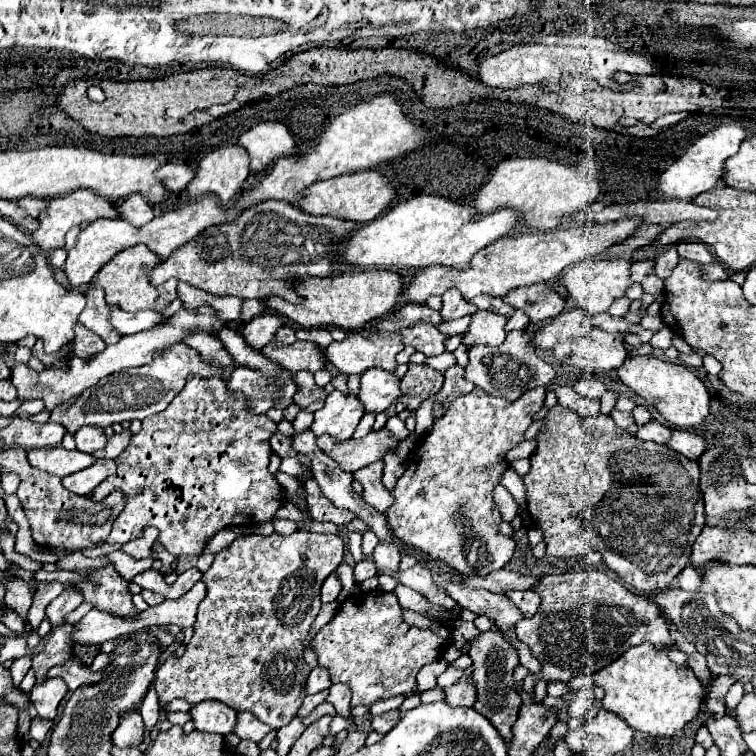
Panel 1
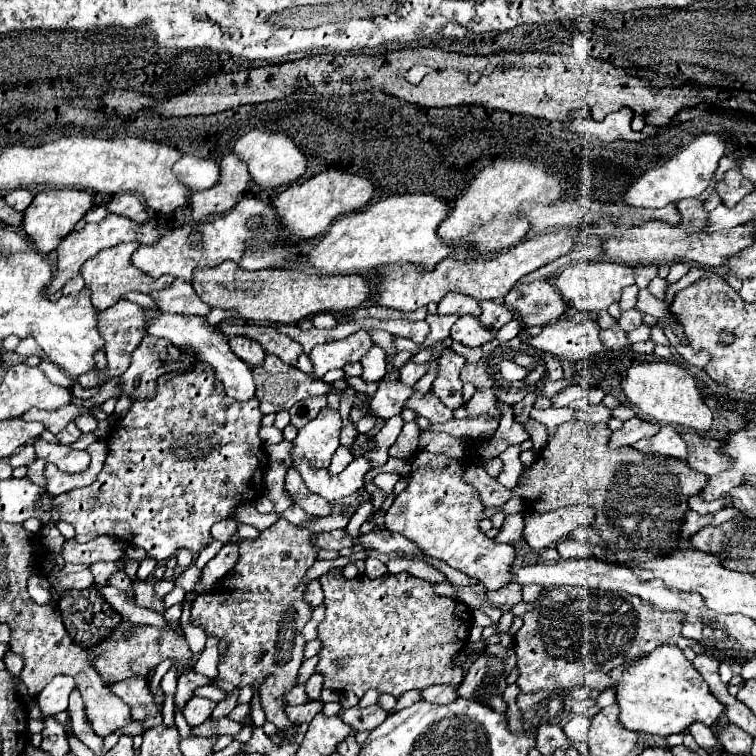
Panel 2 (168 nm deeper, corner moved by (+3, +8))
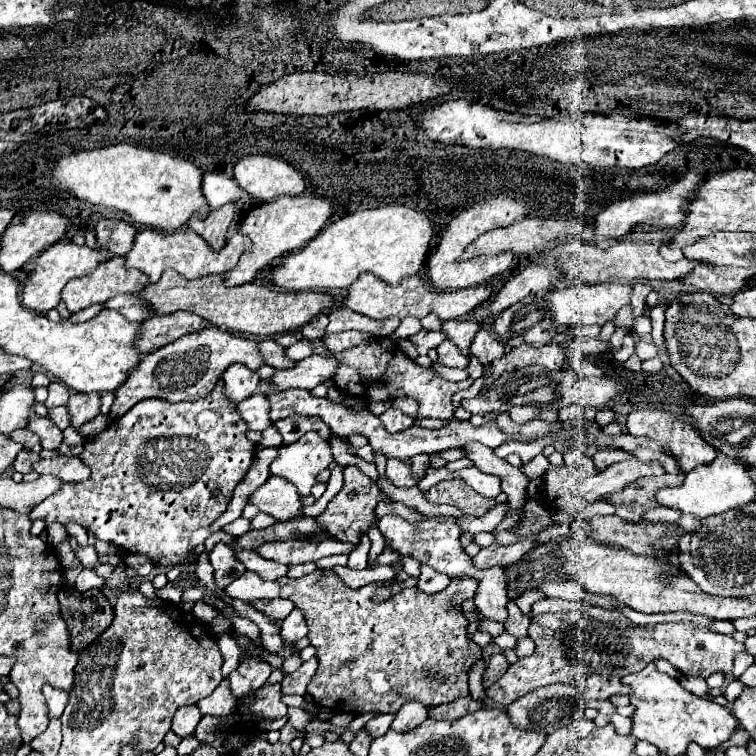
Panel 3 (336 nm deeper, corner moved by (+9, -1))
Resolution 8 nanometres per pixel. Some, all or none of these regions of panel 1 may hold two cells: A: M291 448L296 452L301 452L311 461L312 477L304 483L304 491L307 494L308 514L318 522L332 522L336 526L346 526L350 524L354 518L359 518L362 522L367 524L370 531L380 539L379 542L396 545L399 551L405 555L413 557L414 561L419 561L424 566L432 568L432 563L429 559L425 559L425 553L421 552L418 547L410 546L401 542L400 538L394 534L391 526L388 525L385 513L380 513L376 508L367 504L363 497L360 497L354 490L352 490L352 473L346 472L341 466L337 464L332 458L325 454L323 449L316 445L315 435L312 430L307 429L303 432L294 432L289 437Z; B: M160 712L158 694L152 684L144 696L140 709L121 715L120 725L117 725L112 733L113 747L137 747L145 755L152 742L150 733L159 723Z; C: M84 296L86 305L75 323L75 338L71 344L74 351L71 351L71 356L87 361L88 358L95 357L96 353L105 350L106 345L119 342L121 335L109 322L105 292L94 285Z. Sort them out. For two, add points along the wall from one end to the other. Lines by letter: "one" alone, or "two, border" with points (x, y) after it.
A: two, border (312, 477), (320, 491), (334, 505), (348, 509), (355, 516)
B: two, border (138, 710), (143, 723), (143, 739), (136, 746)
C: two, border (78, 322), (81, 322), (94, 332), (106, 344)

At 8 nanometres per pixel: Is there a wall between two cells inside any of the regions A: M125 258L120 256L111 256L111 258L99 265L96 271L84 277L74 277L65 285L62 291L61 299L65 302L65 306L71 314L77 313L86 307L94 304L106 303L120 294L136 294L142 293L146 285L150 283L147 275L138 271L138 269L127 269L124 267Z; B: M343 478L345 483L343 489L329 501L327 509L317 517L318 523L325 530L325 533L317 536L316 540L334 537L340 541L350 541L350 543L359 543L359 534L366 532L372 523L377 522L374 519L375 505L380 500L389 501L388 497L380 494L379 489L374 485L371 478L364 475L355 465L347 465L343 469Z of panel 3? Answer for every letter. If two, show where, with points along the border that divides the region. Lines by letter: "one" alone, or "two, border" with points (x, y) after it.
A: one
B: one

